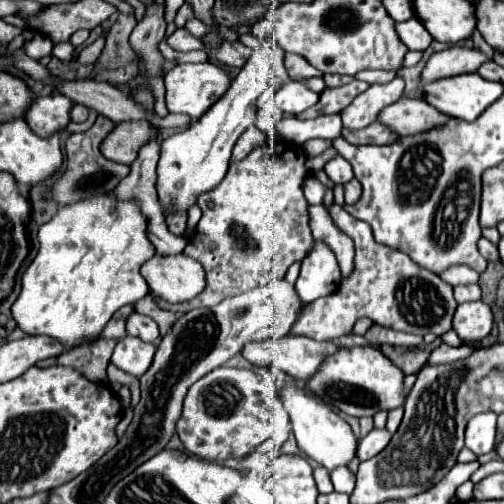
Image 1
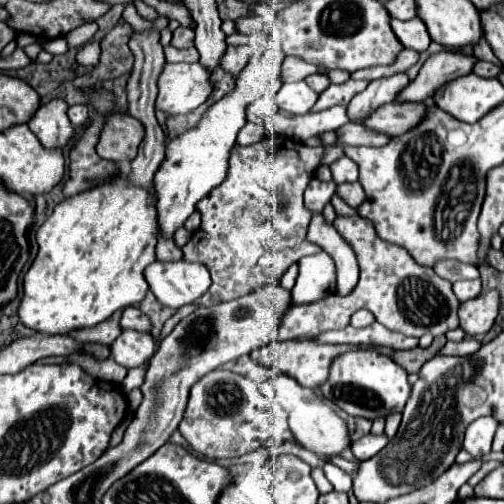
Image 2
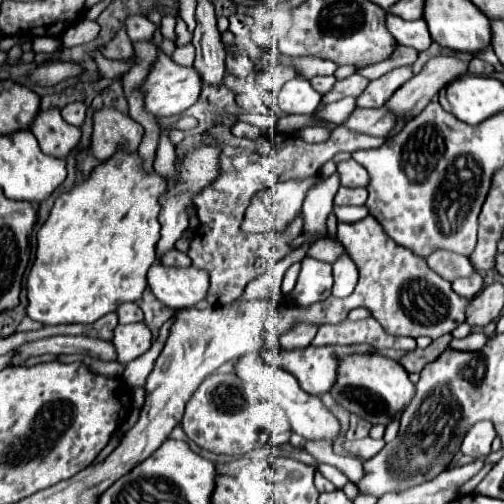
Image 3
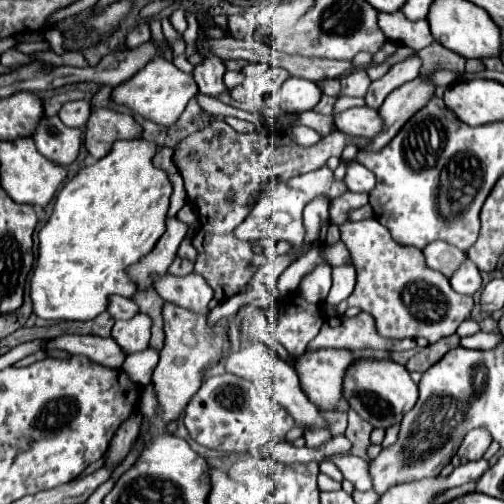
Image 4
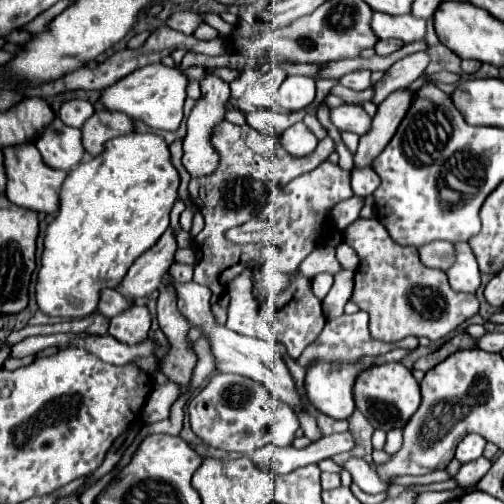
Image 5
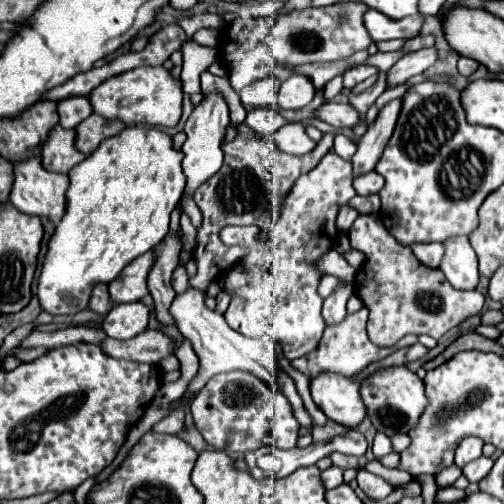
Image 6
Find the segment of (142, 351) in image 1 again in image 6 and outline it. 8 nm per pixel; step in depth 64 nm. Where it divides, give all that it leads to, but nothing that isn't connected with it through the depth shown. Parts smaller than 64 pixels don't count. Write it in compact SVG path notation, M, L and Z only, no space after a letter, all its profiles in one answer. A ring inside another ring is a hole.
M142 302L116 304L116 306L112 306L112 312L108 312L108 316L104 316L102 328L110 338L130 340L136 334L146 330L148 318L150 318L150 310Z

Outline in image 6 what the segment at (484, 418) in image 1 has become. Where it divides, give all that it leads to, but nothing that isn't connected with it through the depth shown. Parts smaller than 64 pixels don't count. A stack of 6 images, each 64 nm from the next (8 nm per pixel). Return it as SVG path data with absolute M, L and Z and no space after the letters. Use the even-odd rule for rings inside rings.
M464 438L460 442L460 446L456 448L456 466L458 468L464 468L468 462L476 460L482 456L482 446L484 442L480 438Z

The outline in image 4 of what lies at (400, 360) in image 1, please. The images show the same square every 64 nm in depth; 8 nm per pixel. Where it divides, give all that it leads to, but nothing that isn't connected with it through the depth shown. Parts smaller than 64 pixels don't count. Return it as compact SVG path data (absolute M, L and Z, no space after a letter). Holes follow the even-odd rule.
M452 334L452 336L448 336L448 338L444 338L444 340L436 342L436 344L428 344L422 352L418 352L416 356L412 356L408 360L406 368L410 372L414 372L414 370L426 372L430 366L434 366L438 360L442 360L444 354L448 354L454 348L460 348L460 336L458 334Z

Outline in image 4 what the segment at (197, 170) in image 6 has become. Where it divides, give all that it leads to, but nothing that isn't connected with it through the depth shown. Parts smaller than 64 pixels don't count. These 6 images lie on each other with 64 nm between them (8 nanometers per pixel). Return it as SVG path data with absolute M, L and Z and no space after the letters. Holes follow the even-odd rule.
M206 54L206 60L194 68L194 80L198 84L198 90L204 92L206 96L218 98L222 92L228 90L222 80L224 72L226 72L226 68L224 68L222 60L212 54Z

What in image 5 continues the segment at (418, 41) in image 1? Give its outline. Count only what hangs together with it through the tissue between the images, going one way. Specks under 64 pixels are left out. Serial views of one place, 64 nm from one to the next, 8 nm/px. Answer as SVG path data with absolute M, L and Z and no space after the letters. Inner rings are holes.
M372 12L370 26L378 38L398 38L406 44L414 40L424 40L426 32L426 20L416 18L412 14L388 16L384 12Z

